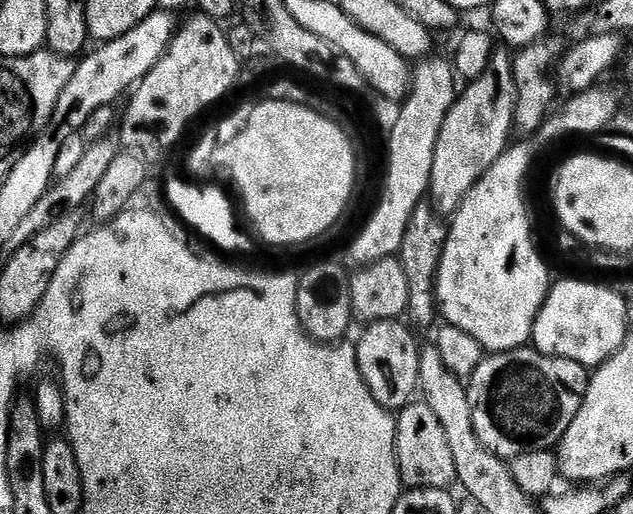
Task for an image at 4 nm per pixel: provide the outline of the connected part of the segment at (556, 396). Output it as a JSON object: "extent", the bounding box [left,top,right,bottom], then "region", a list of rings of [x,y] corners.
{"extent":[467,347,588,461],"region":[[[533,347],[488,354],[471,374],[467,389],[473,413],[473,429],[477,429],[477,437],[481,437],[481,445],[485,445],[485,449],[508,461],[521,453],[558,448],[563,434],[569,425],[573,425],[573,417],[577,417],[585,401],[588,382],[588,368],[582,367],[577,361],[543,355]]]}

